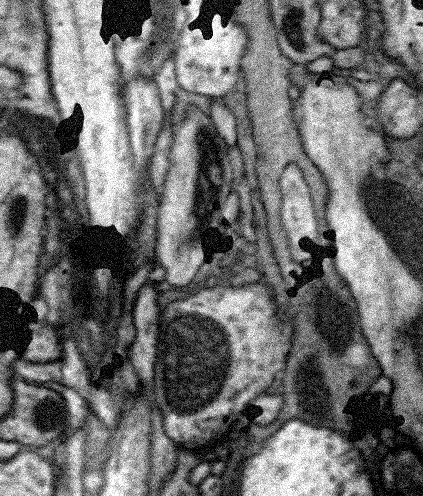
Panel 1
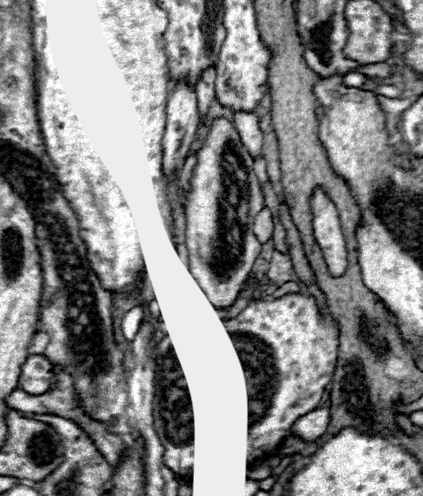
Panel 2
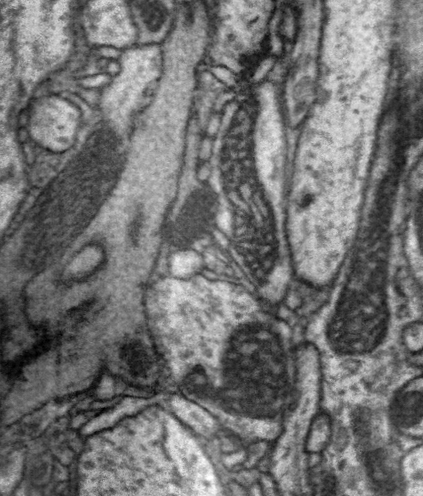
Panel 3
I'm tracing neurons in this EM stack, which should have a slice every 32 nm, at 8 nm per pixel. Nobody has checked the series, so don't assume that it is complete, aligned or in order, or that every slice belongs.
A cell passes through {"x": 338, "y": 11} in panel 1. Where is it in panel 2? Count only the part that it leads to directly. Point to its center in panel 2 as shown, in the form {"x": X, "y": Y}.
{"x": 370, "y": 30}

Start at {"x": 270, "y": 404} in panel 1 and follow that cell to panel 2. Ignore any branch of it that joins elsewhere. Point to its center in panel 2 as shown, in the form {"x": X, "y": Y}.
{"x": 310, "y": 427}

